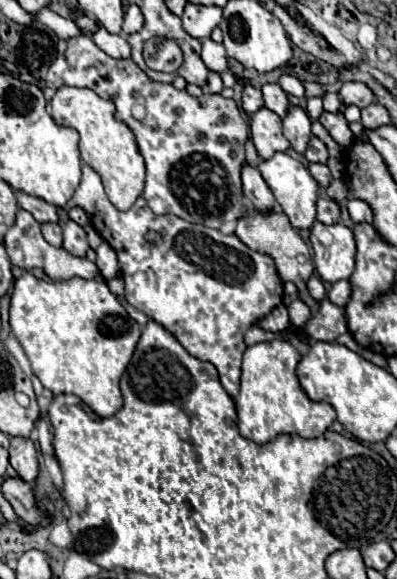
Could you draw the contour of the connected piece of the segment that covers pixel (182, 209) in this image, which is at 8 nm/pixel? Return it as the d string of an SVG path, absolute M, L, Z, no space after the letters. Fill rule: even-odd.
M74 36L68 40L66 52L52 62L46 80L54 90L62 84L80 88L86 86L98 96L114 100L116 116L130 126L138 140L140 154L146 160L146 186L142 196L154 214L176 214L186 222L204 224L208 228L220 228L222 222L236 220L240 214L244 214L240 168L244 164L244 142L248 138L248 126L232 98L222 98L220 94L202 94L200 98L194 98L186 90L176 90L172 84L154 82L132 60L114 60L104 54L88 36ZM134 104L142 104L146 108L144 120L136 120L132 116Z

